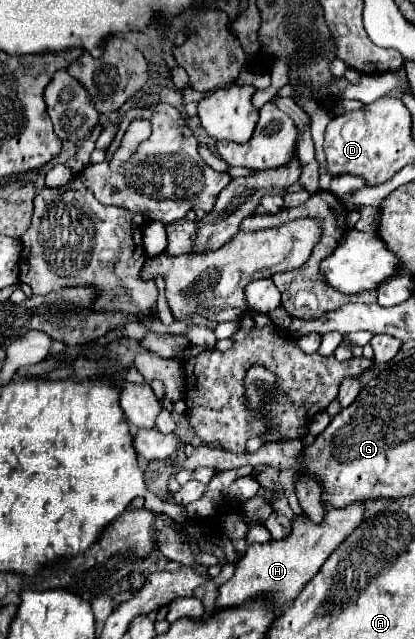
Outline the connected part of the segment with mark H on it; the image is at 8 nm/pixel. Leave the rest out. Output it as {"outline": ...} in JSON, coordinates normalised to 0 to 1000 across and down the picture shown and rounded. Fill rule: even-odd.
{"outline":[[[865,784],[851,790],[836,790],[831,797],[802,797],[783,790],[783,815],[773,822],[745,815],[735,803],[706,812],[701,834],[687,844],[648,847],[648,850],[605,850],[586,875],[576,878],[566,900],[528,919],[523,934],[523,953],[571,950],[600,937],[614,937],[624,931],[643,931],[658,937],[667,950],[682,950],[687,944],[706,941],[735,912],[773,890],[773,884],[793,875],[793,869],[851,834],[870,815],[884,809],[884,787]]]}

